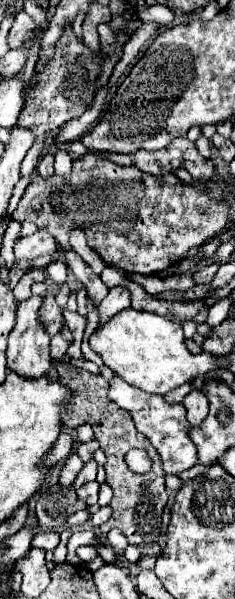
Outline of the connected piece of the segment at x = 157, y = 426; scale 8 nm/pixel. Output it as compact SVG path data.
M114 377L110 381L108 397L122 409L130 411L138 431L144 433L150 439L150 443L156 447L156 451L160 453L162 463L164 463L164 473L180 475L182 471L186 471L198 463L196 445L188 437L190 423L186 421L186 409L182 403L168 403L164 397L142 393L140 389L134 389L134 385L128 385L126 381L122 381L122 377Z

